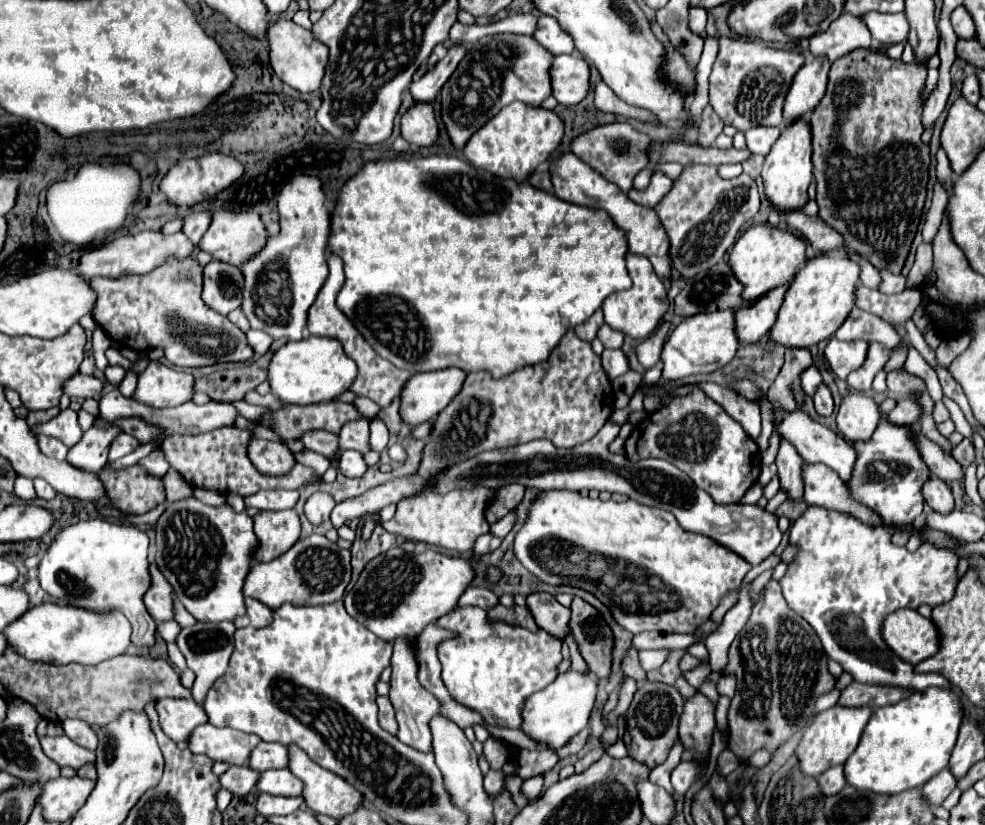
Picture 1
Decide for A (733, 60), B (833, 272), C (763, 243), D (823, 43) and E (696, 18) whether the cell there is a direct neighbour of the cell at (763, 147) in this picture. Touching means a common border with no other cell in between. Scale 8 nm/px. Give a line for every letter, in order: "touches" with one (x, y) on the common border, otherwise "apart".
A: touches (763, 125)
B: apart
C: apart
D: apart
E: apart

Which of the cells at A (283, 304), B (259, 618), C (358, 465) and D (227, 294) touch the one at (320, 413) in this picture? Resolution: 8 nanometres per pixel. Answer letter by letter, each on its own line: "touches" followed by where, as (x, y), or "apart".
A: apart
B: apart
C: apart
D: apart

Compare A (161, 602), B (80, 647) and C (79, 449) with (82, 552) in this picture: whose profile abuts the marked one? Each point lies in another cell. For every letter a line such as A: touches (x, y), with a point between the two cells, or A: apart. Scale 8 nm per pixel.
A: touches (146, 592)
B: touches (100, 613)
C: apart

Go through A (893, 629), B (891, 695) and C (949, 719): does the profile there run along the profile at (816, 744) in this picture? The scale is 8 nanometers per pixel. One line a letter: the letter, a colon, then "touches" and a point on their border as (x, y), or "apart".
A: apart
B: touches (854, 707)
C: touches (859, 737)

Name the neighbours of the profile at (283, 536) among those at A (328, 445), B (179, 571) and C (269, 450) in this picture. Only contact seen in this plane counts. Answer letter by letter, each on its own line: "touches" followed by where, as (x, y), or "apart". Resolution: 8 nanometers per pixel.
A: apart
B: touches (255, 538)
C: apart

